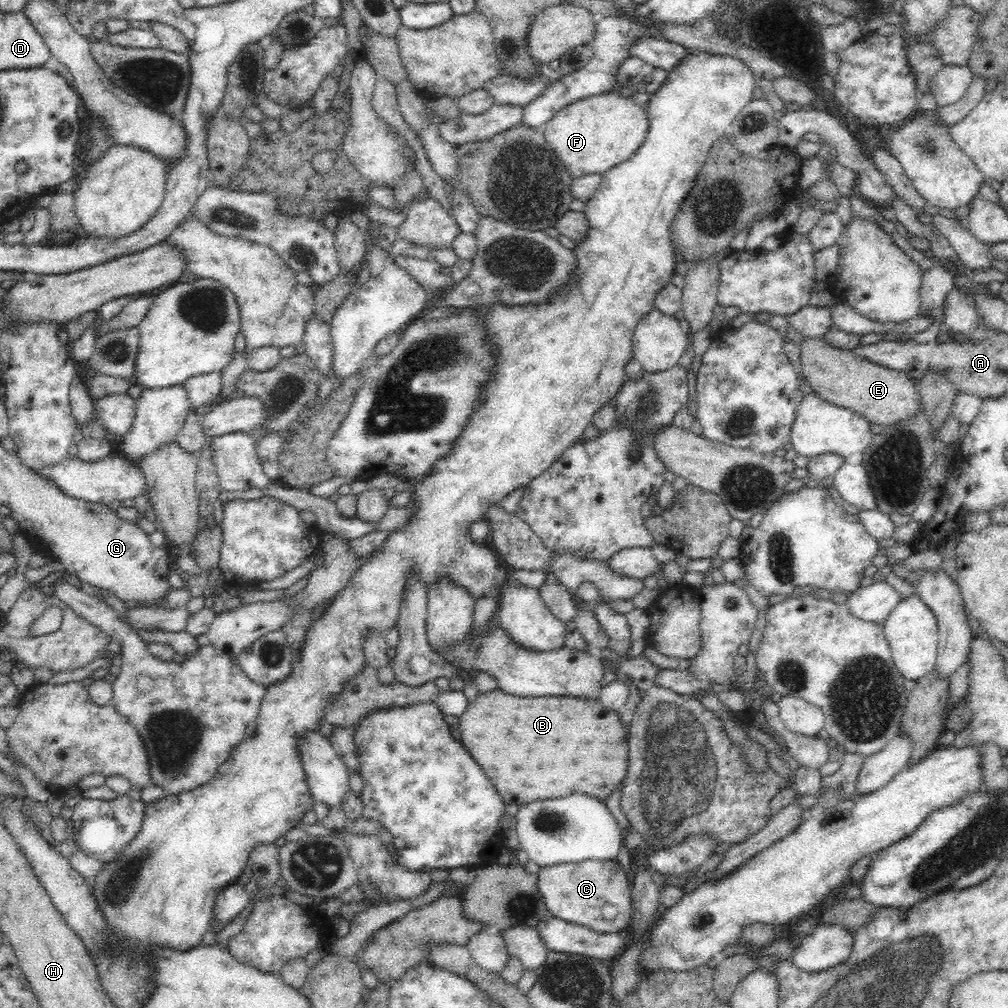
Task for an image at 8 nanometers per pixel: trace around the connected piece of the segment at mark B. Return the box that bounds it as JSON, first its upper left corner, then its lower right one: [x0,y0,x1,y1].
[456,689,629,804]

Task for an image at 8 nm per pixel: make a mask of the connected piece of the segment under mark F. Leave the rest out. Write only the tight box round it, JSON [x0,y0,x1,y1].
[541,91,648,179]

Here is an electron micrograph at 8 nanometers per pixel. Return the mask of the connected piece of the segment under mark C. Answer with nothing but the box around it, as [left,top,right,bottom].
[536,859,633,933]

